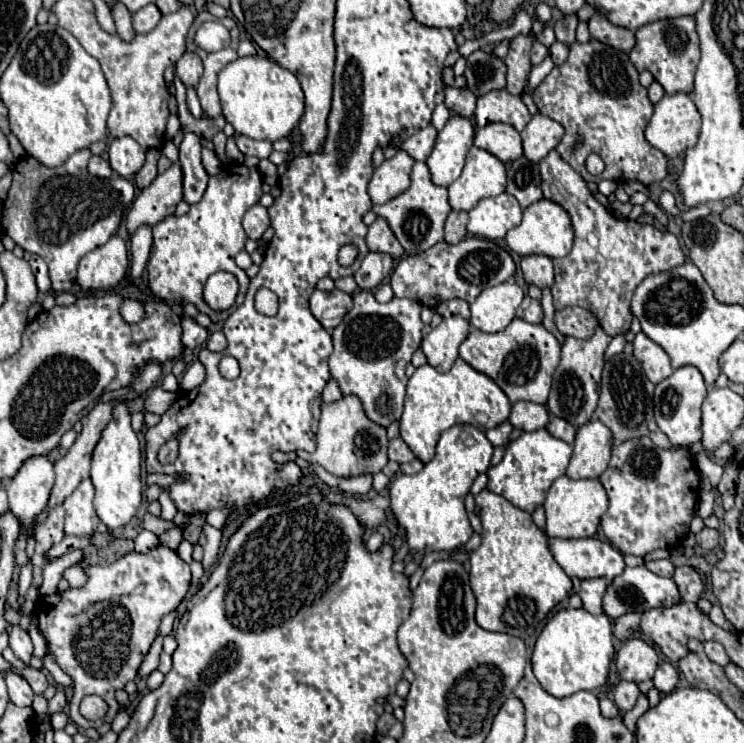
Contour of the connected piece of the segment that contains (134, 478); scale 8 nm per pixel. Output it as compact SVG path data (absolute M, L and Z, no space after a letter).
M115 402L113 418L103 428L91 458L91 482L95 486L95 510L107 528L119 528L135 516L141 504L141 448L131 428L131 414L125 402Z

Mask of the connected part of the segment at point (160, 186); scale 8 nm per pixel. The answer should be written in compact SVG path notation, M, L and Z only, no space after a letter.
M173 164L167 172L159 174L151 186L143 188L139 196L133 200L129 214L127 214L127 230L133 234L139 226L155 226L167 216L173 216L177 198L181 202L183 190L181 190L181 168L179 164Z

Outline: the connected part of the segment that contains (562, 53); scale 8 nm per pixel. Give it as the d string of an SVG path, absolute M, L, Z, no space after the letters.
M555 42L549 48L549 54L551 54L551 60L555 62L555 66L561 66L567 60L567 52L569 52L569 48L565 44L561 44L561 42Z

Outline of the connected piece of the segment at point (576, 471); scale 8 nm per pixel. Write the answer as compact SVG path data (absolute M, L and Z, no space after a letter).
M591 418L591 422L577 430L567 476L573 480L599 478L611 460L611 446L611 430L599 420Z

